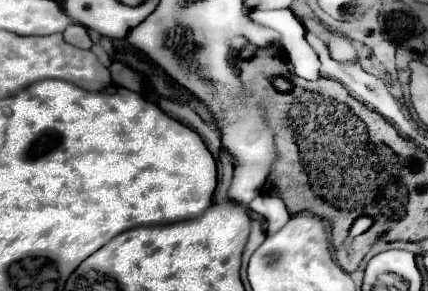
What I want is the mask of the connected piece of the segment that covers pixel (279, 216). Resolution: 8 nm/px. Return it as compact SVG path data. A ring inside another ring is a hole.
M268 196L268 198L270 198L270 222L268 222L266 234L268 234L268 230L278 232L278 230L290 220L290 214L288 214L288 210L284 208L282 198L278 198L278 196Z

